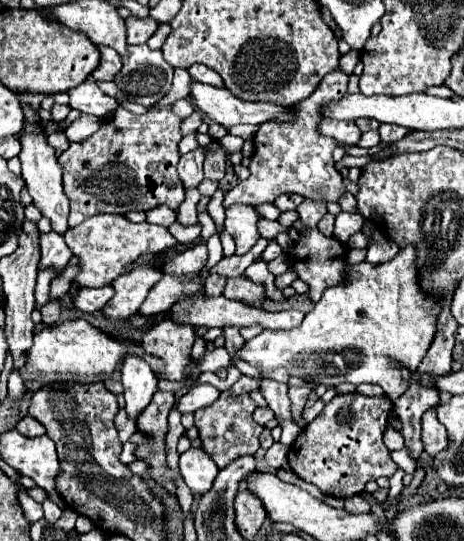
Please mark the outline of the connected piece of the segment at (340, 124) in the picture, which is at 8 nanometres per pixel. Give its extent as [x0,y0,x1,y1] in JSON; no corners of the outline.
[318,119,362,145]

